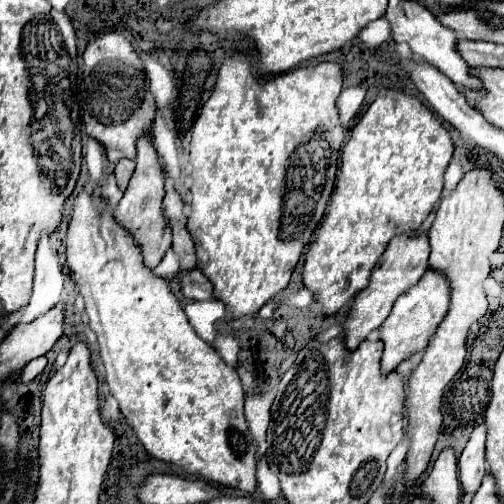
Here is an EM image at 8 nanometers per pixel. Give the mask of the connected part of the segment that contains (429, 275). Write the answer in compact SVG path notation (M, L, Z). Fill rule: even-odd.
M428 270L416 286L408 288L402 296L398 296L390 316L378 328L378 338L384 342L384 354L380 360L382 374L394 372L402 360L426 348L430 336L436 332L438 324L446 316L448 304L450 304L450 284L442 274L432 270Z

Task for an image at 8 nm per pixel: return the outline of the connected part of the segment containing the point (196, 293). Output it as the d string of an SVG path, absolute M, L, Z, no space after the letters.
M200 268L194 270L180 270L180 292L190 300L214 300L212 296L212 284L202 274Z

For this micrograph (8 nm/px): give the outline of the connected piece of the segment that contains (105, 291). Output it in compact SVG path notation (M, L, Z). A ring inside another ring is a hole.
M82 190L76 196L72 222L66 234L68 266L80 284L86 302L90 328L96 332L100 358L106 368L106 382L120 404L120 412L144 450L162 462L174 464L188 474L198 474L206 482L238 488L246 494L256 490L256 444L244 418L244 390L238 372L204 342L190 326L180 302L168 282L158 278L142 264L142 252L126 234L126 228L114 224L112 212L96 208L94 196Z

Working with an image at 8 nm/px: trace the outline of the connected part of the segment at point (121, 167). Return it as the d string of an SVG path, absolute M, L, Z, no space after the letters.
M120 160L116 164L116 170L114 170L114 176L116 176L116 184L118 188L124 192L132 174L134 174L134 168L136 168L136 162L134 160Z

